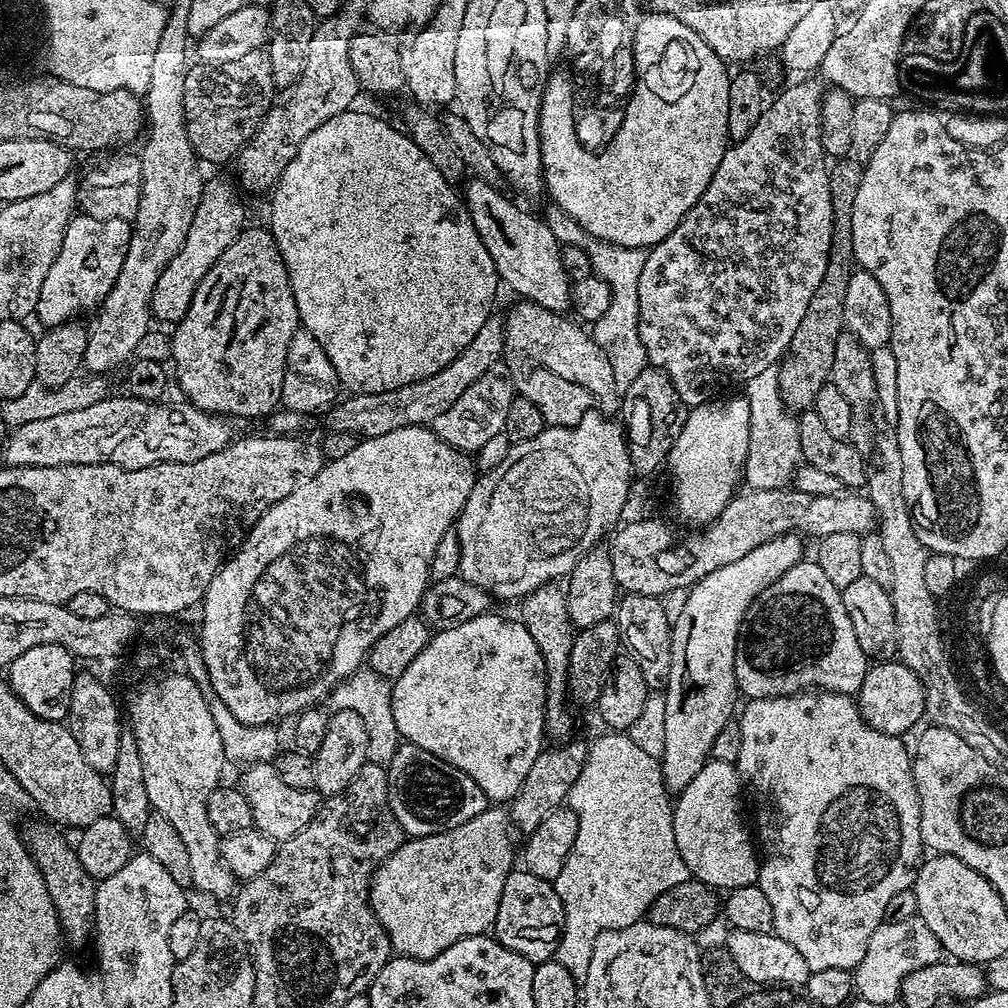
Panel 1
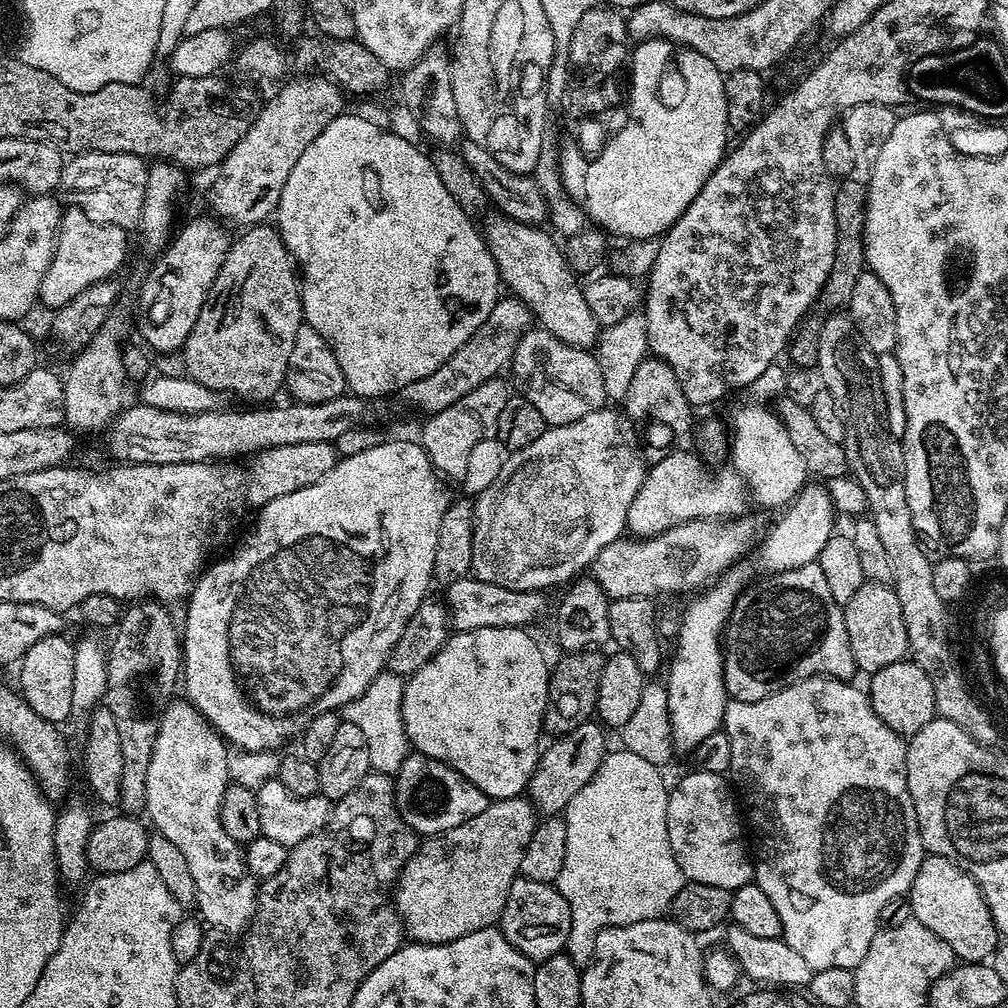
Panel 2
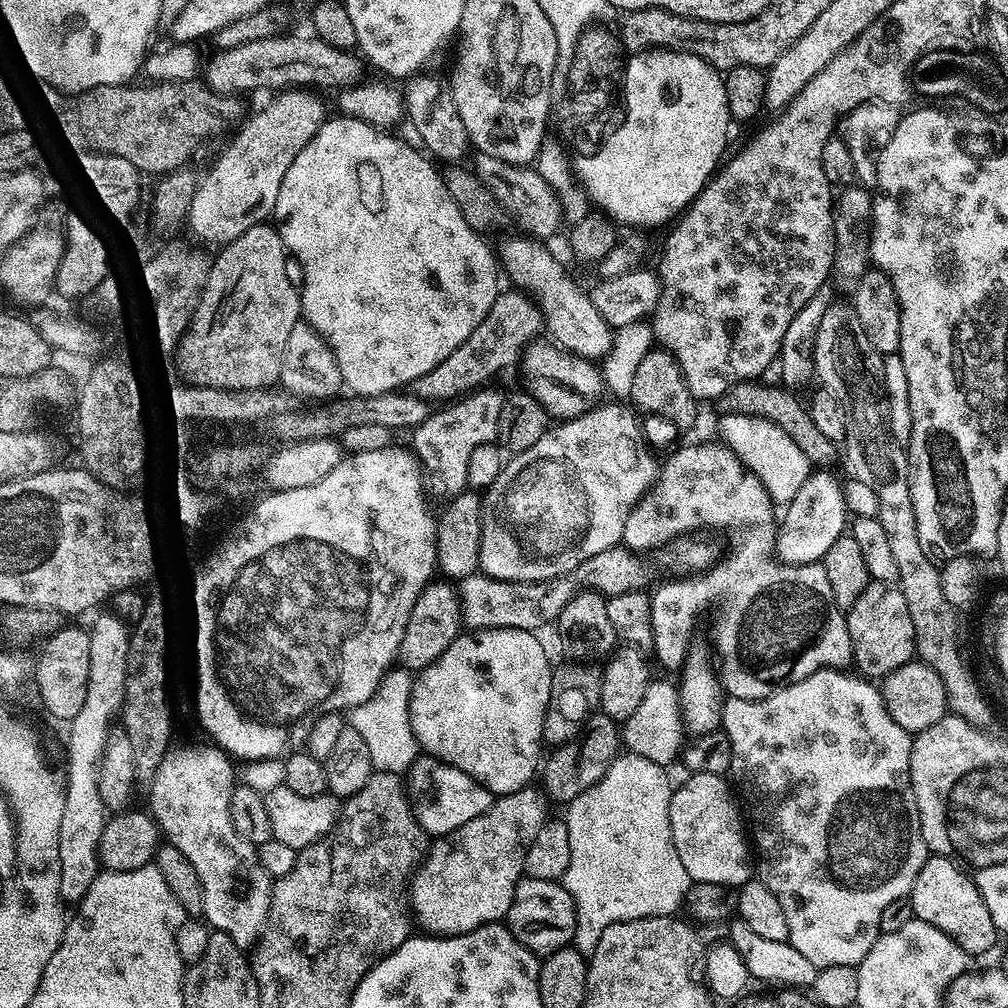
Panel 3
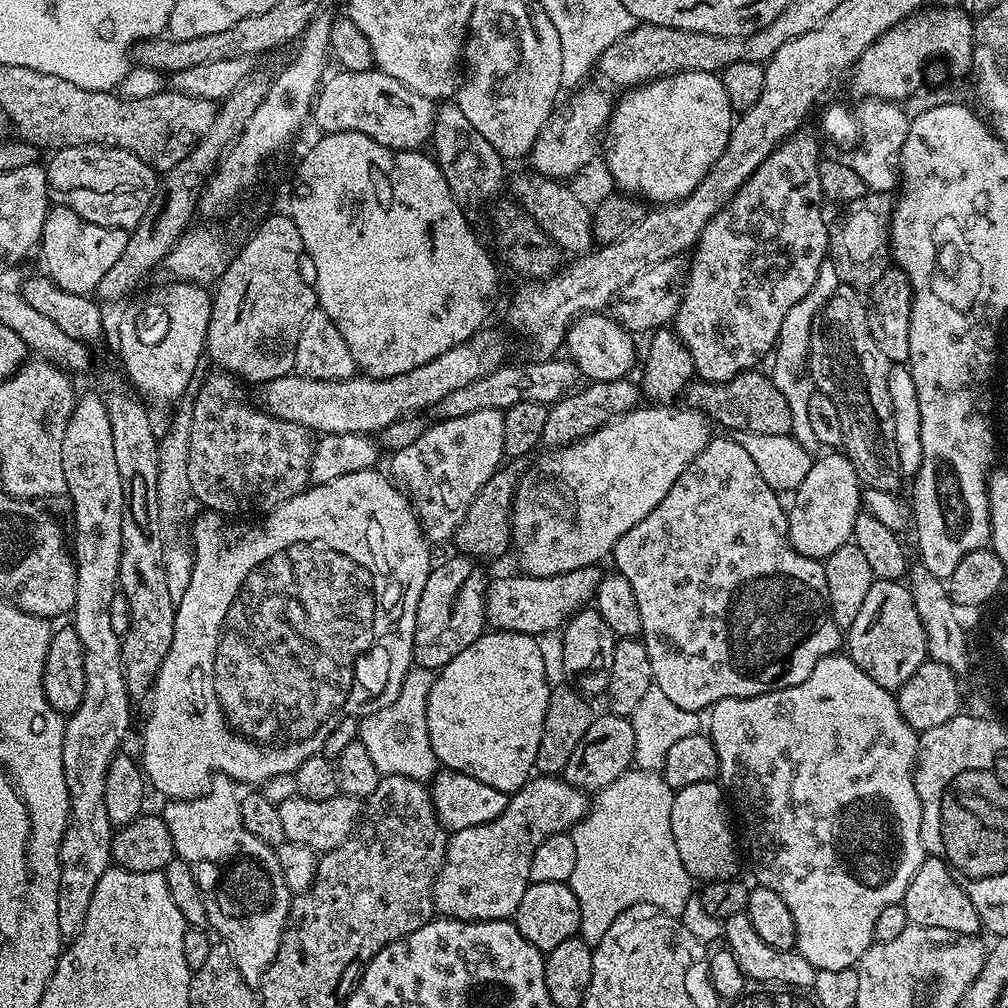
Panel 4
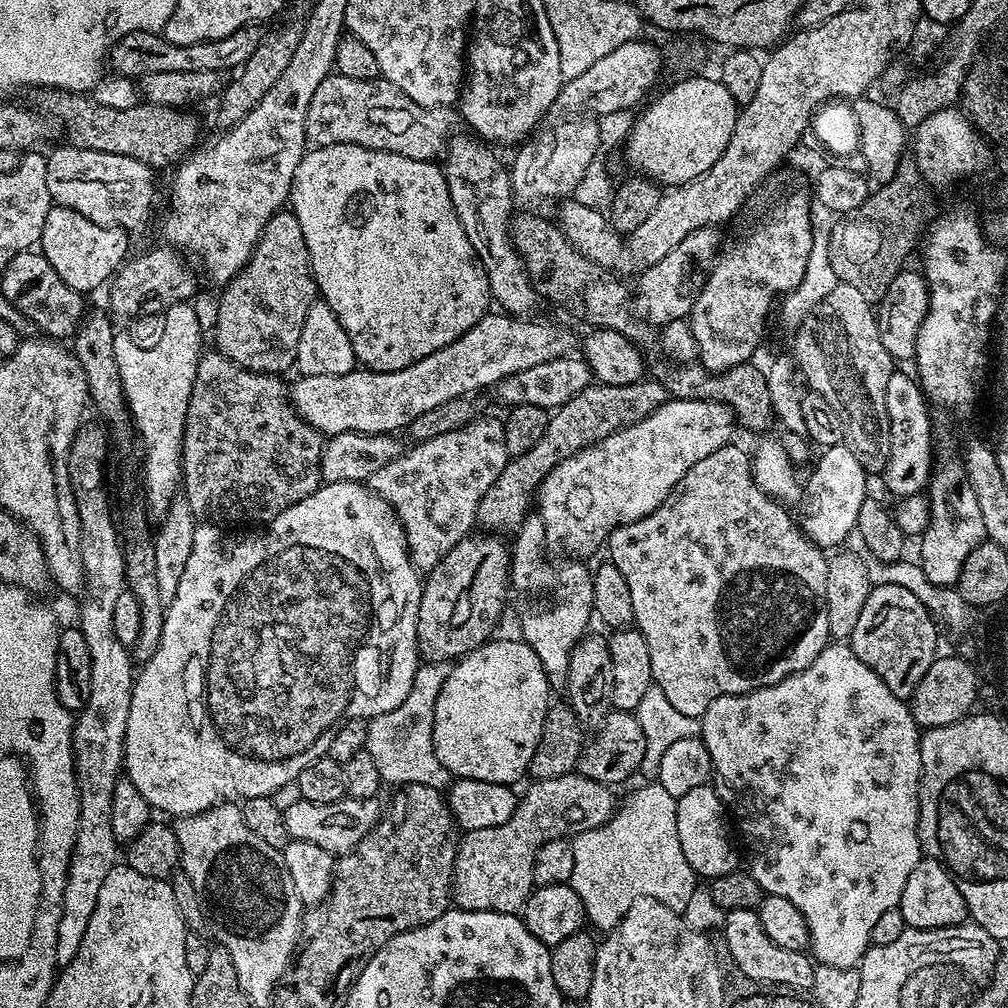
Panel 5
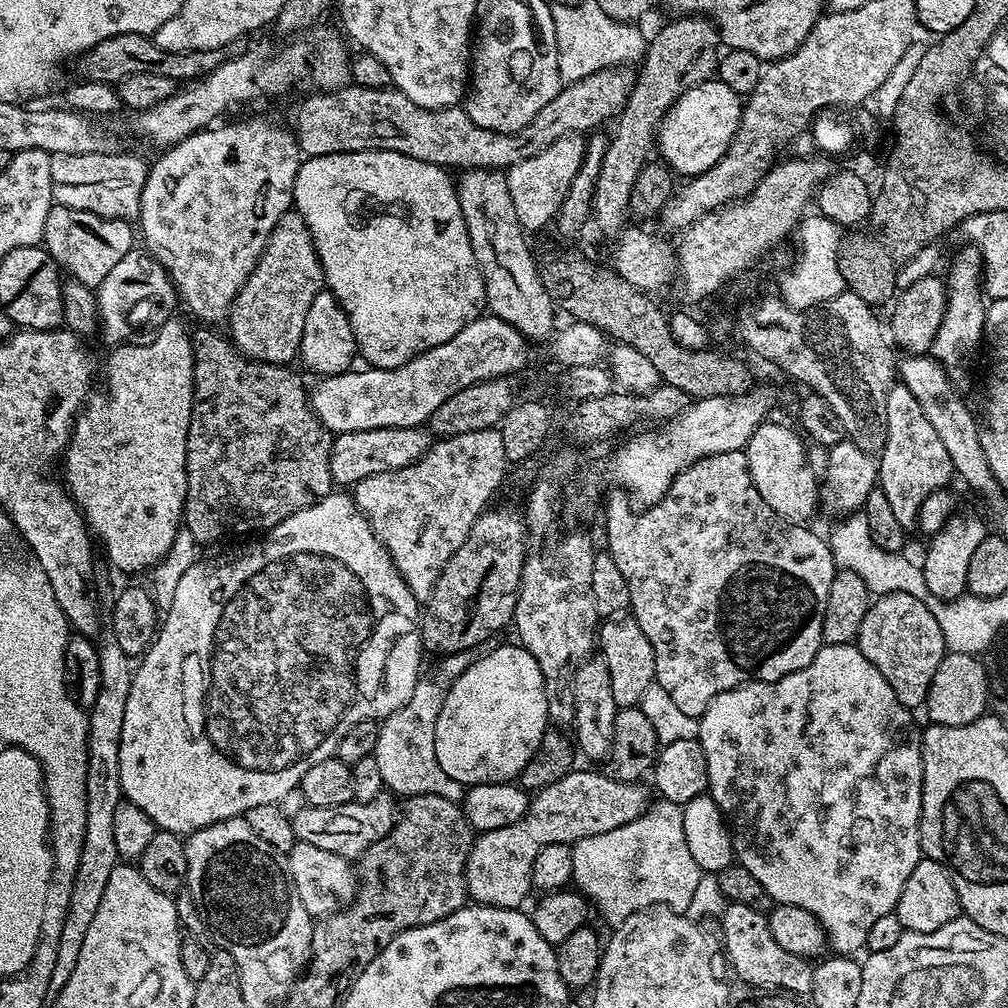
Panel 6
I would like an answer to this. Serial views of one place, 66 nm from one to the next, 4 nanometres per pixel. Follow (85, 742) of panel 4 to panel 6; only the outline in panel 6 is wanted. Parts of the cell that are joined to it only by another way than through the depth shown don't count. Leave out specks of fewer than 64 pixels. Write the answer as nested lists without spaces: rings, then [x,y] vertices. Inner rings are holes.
[[[108,638],[105,644],[99,645],[100,665],[102,666],[102,686],[98,698],[88,712],[88,774],[86,776],[86,814],[87,826],[84,831],[82,857],[76,871],[74,886],[71,888],[68,914],[63,920],[61,937],[58,942],[58,953],[54,962],[53,973],[48,987],[48,1000],[54,1001],[66,986],[67,979],[78,962],[83,939],[94,922],[103,891],[110,880],[110,873],[120,862],[114,839],[114,810],[122,803],[124,791],[122,778],[118,770],[118,750],[122,738],[122,718],[126,718],[126,702],[130,698],[133,657],[128,656],[116,641]]]

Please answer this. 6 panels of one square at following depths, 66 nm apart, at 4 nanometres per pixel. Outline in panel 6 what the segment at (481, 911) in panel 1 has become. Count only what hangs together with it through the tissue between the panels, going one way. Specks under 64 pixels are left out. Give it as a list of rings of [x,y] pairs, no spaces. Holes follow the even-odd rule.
[[[573,770],[566,778],[554,782],[554,786],[546,786],[535,793],[529,799],[526,814],[518,822],[479,833],[473,839],[468,861],[464,863],[469,897],[478,904],[519,909],[528,892],[533,891],[534,858],[538,858],[542,846],[577,844],[582,838],[618,830],[618,826],[626,826],[626,822],[634,822],[648,811],[647,783],[627,784],[601,772]]]

